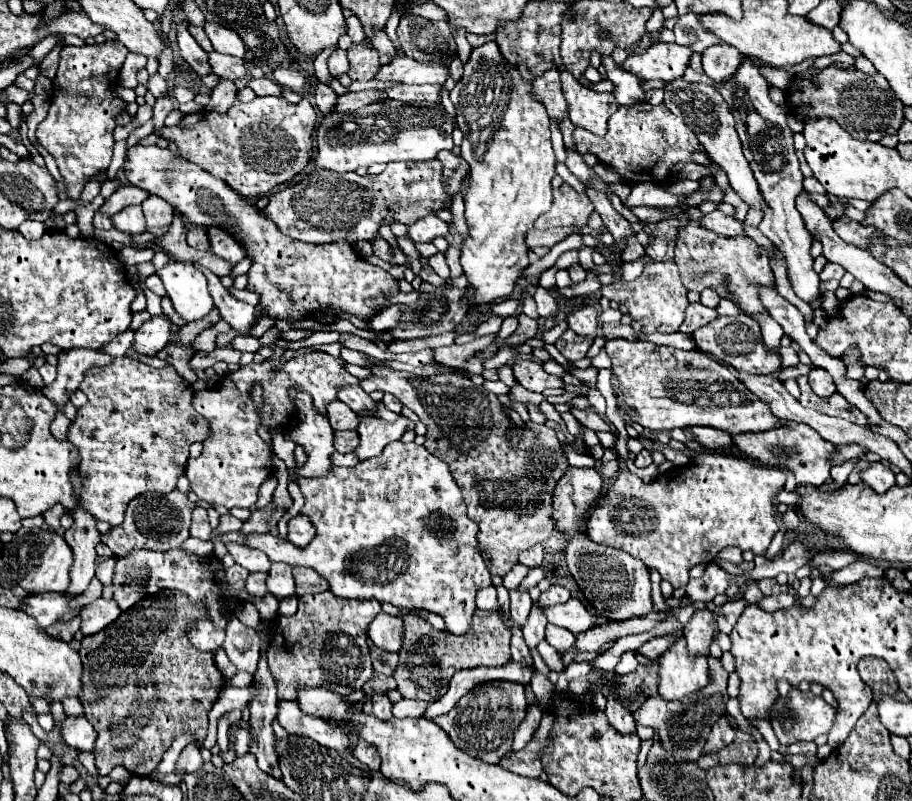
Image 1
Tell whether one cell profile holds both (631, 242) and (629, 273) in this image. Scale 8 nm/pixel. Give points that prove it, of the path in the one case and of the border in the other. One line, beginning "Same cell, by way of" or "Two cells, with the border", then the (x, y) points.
Two cells, with the border (623, 263), (634, 262), (634, 260), (642, 258), (642, 256), (644, 256), (644, 254), (646, 253)

